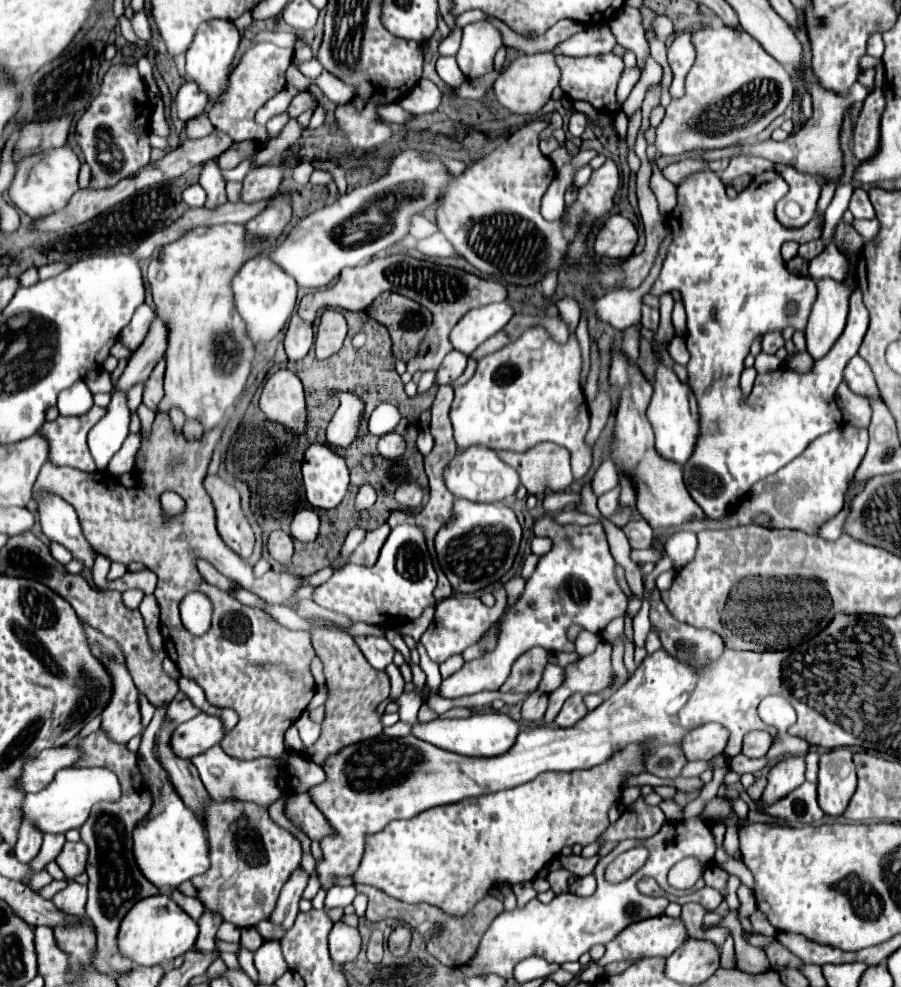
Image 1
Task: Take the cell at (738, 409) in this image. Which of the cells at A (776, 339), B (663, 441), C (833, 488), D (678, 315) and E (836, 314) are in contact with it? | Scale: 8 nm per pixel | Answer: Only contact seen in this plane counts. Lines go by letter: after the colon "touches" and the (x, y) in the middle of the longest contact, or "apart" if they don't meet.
A: touches (772, 330)
B: touches (698, 421)
C: touches (773, 473)
D: touches (685, 316)
E: touches (812, 304)

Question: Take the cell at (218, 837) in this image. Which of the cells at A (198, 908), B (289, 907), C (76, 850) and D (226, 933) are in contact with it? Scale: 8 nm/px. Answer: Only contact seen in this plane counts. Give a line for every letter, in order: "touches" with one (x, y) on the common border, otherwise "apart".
A: touches (201, 901)
B: touches (280, 892)
C: apart
D: touches (232, 923)

